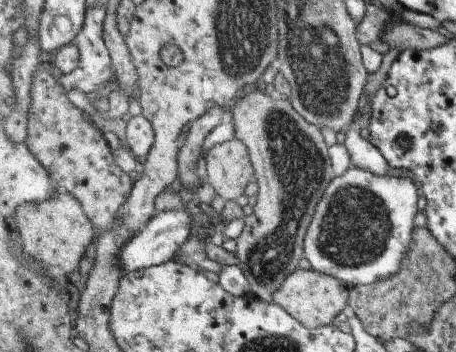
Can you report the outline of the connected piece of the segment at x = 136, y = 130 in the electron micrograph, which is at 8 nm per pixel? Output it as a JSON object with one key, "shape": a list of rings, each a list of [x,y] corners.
{"shape":[[[140,114],[127,122],[125,130],[127,149],[135,156],[148,156],[156,146],[157,136],[153,123]]]}

